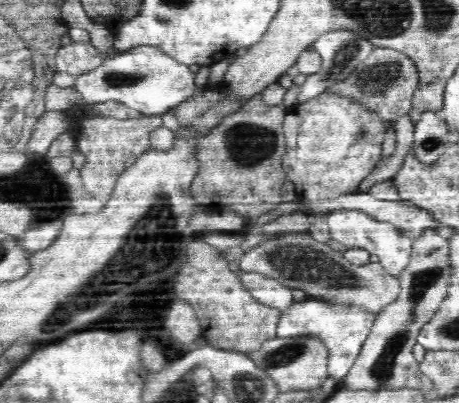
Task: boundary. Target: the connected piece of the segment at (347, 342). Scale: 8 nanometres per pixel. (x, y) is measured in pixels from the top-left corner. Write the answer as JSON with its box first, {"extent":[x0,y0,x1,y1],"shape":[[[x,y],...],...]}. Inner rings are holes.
{"extent":[276,297,377,381],"shape":[[[307,297],[281,309],[276,323],[276,335],[283,339],[318,339],[327,350],[327,363],[325,370],[329,379],[341,381],[347,375],[349,367],[359,355],[360,349],[367,341],[377,313],[369,311],[362,305],[349,305],[339,303],[334,299],[317,299]]]}

